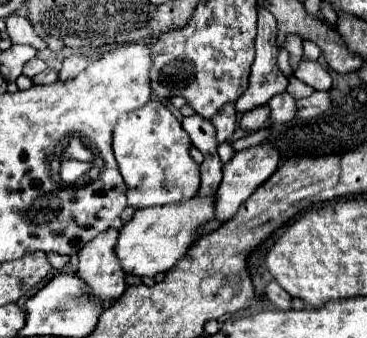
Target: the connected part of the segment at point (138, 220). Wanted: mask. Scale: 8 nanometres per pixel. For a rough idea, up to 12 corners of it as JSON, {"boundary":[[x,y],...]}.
{"boundary":[[215,197],[147,207],[117,257],[137,277],[167,273],[215,219]]}

